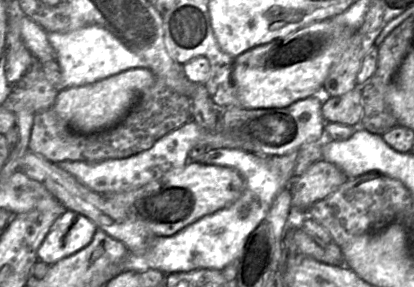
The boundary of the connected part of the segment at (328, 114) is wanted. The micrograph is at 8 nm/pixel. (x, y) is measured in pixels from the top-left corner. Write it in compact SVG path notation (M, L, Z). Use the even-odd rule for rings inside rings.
M356 86L341 96L326 98L321 113L326 122L359 126L363 115L360 87Z

